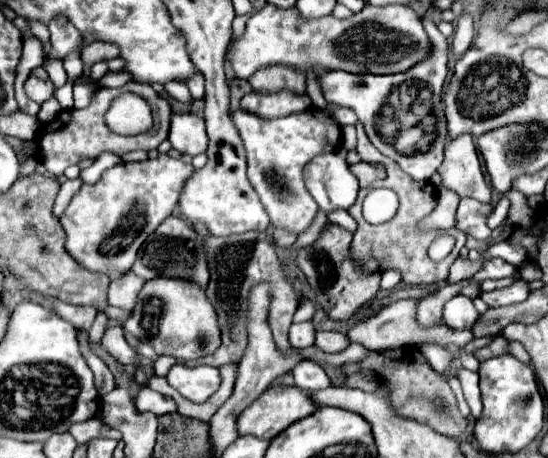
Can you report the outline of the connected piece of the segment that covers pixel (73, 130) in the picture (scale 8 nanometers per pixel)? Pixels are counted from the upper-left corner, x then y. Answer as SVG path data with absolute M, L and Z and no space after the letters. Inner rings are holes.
M130 82L126 86L122 86L120 90L116 88L98 88L92 94L90 106L86 106L84 110L68 110L68 112L60 112L58 118L50 124L46 124L38 136L38 146L40 146L40 160L44 164L44 168L52 174L52 176L62 176L64 170L72 164L78 164L82 158L96 158L98 154L110 150L114 154L126 154L132 150L154 150L160 146L160 142L164 142L168 138L168 130L170 130L170 116L172 116L172 106L168 104L166 98L158 96L152 86L148 84L138 84L138 82ZM120 92L136 92L142 98L146 98L150 102L150 106L154 108L154 128L146 134L138 134L134 138L130 136L118 136L114 134L106 122L104 122L104 114L110 106L110 102L120 94Z

